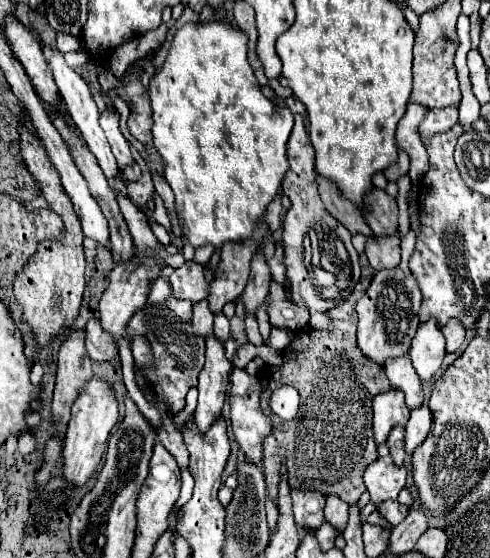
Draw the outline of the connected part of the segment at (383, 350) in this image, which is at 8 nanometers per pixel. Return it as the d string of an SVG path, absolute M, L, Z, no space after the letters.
M401 268L377 272L365 296L357 302L357 346L361 348L361 352L369 360L381 364L381 368L385 366L385 360L407 354L411 348L411 340L419 328L419 304L421 290L415 278L407 278Z

